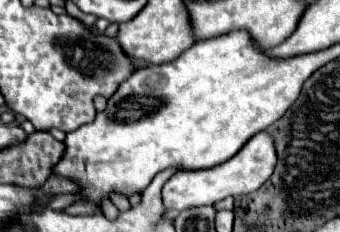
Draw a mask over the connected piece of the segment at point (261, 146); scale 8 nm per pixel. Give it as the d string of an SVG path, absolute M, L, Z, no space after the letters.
M261 131L253 135L243 149L227 159L225 163L219 163L211 169L199 169L199 171L189 171L181 169L177 171L163 187L163 203L171 211L183 211L185 207L199 207L199 205L213 205L225 197L235 197L235 195L247 195L255 189L259 189L273 173L277 163L277 153L275 153L275 141L267 131Z

